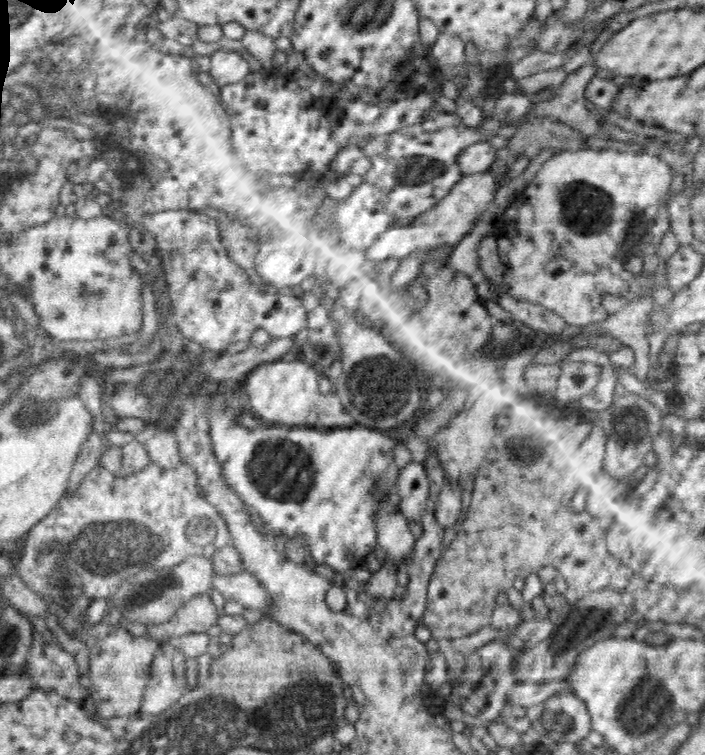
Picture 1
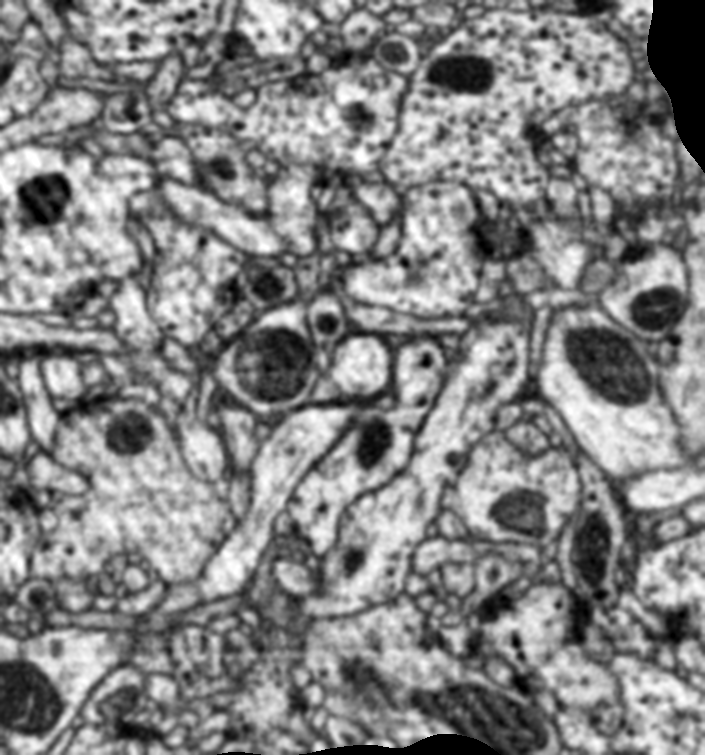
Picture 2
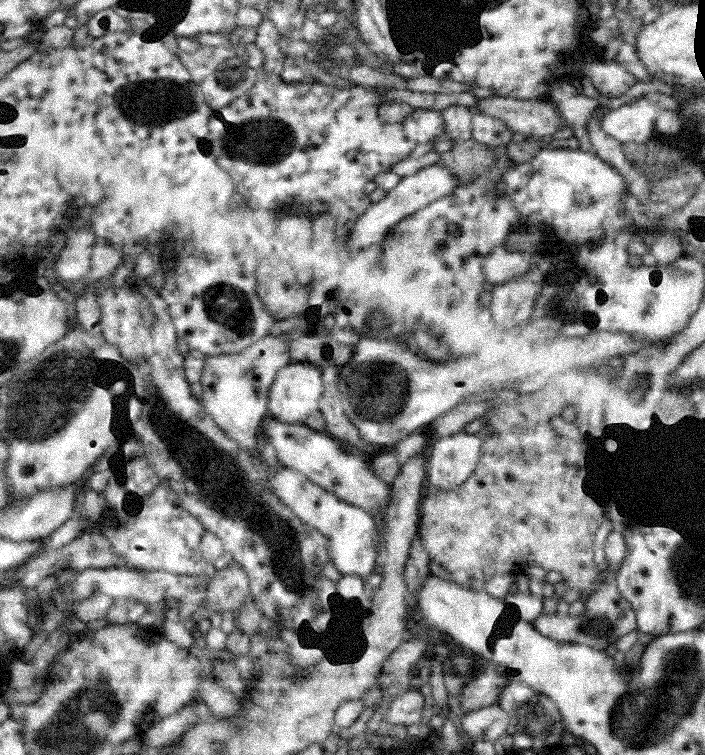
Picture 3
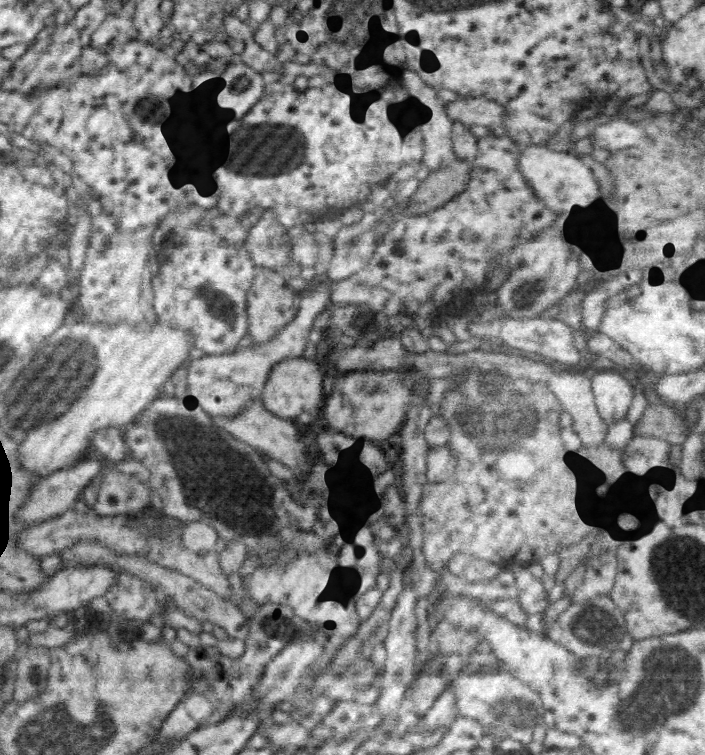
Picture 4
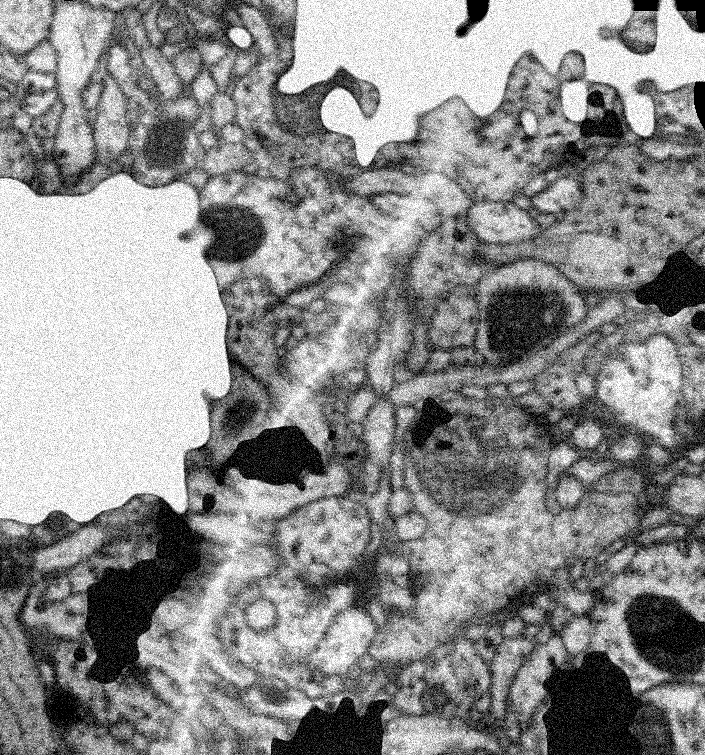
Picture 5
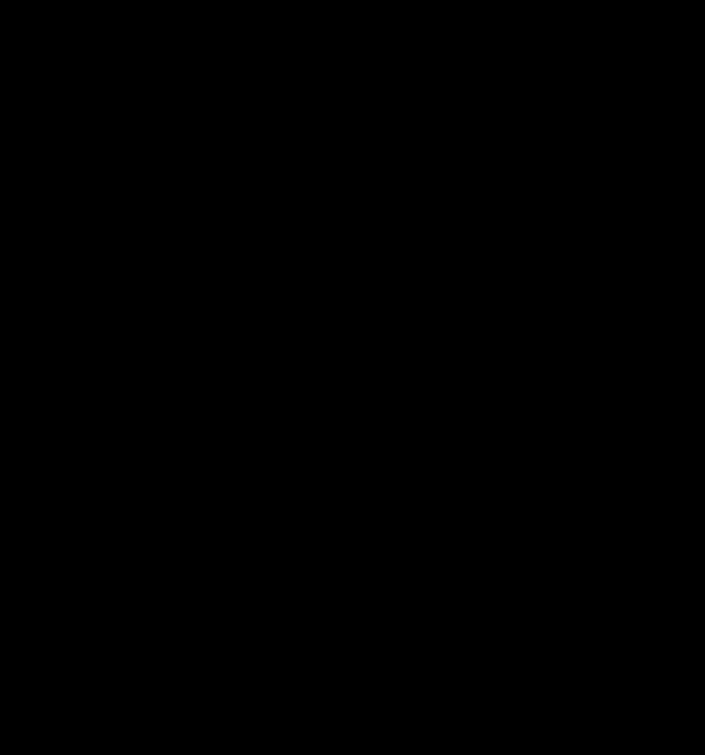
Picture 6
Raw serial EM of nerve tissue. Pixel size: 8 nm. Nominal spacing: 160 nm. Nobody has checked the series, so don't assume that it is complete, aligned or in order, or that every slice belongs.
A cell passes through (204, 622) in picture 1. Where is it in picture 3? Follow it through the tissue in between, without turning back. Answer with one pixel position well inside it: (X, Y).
(230, 588)

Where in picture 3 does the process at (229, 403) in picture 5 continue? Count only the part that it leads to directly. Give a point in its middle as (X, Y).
(277, 288)

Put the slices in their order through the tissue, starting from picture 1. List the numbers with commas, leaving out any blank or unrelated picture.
1, 2, 3, 4, 5

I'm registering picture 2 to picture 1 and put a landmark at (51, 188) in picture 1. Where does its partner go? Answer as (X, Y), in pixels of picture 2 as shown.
(590, 149)

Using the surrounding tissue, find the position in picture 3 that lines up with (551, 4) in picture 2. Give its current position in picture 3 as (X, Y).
(70, 32)

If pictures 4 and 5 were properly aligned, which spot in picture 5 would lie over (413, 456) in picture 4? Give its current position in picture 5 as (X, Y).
(387, 512)

